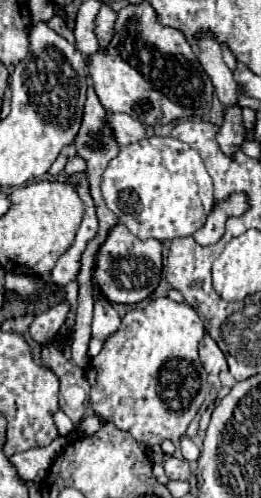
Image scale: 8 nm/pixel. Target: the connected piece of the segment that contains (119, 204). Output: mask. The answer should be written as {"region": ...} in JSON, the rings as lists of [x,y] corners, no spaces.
{"region":[[[147,136],[137,144],[123,146],[121,152],[107,164],[101,180],[101,192],[107,208],[125,224],[139,240],[173,240],[191,236],[199,230],[213,210],[213,182],[201,156],[185,142],[171,136]]]}

